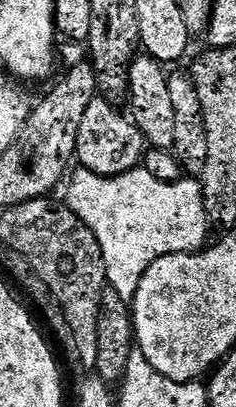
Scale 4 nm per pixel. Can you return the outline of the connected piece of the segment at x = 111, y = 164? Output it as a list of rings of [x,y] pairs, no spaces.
[[[102,96],[95,97],[85,108],[85,117],[81,120],[81,129],[77,131],[75,158],[78,165],[94,174],[123,174],[134,170],[144,161],[145,139],[143,133],[130,117],[122,114],[116,103]]]

